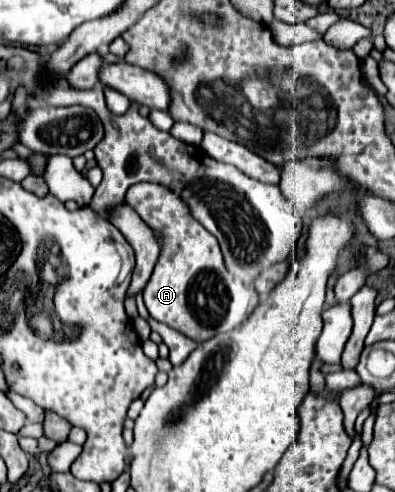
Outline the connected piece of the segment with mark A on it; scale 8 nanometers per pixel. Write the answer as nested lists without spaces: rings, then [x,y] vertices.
[[[154,182],[132,184],[126,192],[126,204],[140,214],[162,244],[160,258],[144,288],[150,316],[194,342],[206,342],[220,332],[240,328],[258,306],[258,294],[254,288],[234,282],[224,266],[218,240],[194,220],[188,204],[170,188]]]

